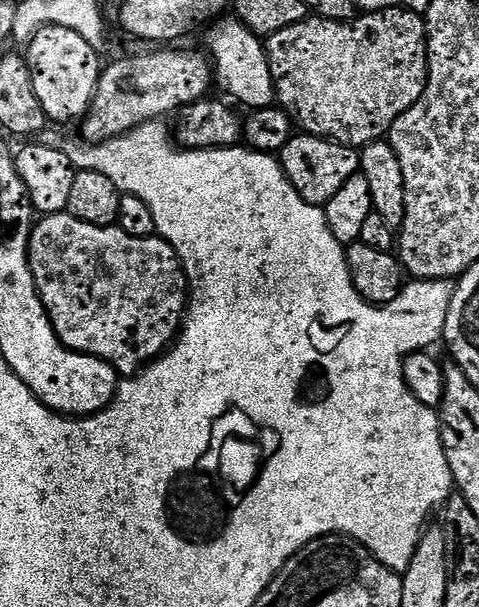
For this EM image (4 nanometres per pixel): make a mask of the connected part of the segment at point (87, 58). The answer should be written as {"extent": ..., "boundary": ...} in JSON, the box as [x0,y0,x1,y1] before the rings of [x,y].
{"extent":[25,25,101,123],"boundary":[[[49,25],[33,35],[33,41],[25,48],[25,56],[29,63],[29,71],[33,71],[33,91],[37,91],[37,100],[40,101],[48,122],[59,123],[55,121],[61,121],[69,123],[82,120],[91,108],[91,101],[97,91],[97,83],[101,72],[101,64],[99,65],[101,53],[94,50],[76,32],[66,27]]]}

